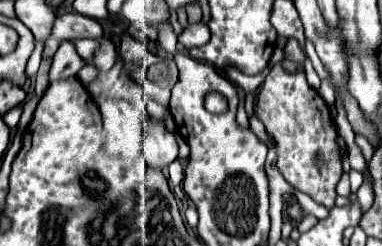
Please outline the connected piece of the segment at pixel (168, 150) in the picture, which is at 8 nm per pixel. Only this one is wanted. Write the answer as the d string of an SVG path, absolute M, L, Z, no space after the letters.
M150 119L150 129L144 139L142 151L146 163L154 169L166 169L178 157L178 145L174 135L154 119Z

